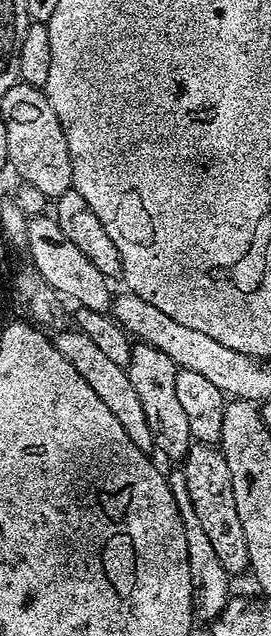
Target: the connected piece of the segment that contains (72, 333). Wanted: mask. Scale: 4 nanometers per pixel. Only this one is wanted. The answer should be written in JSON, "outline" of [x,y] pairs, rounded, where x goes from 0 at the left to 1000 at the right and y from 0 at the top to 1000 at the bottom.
{"outline":[[[255,517],[196,528],[192,538],[203,550],[210,550],[236,564],[251,566],[258,574],[325,605],[347,613],[362,627],[421,651],[424,659],[450,668],[454,678],[472,690],[524,712],[550,711],[561,703],[554,693],[554,678],[539,670],[535,656],[524,651],[524,640],[509,632],[506,618],[476,599],[469,582],[435,577],[421,568],[406,568],[399,561],[362,549],[347,536],[332,530],[317,530],[288,517]]]}

